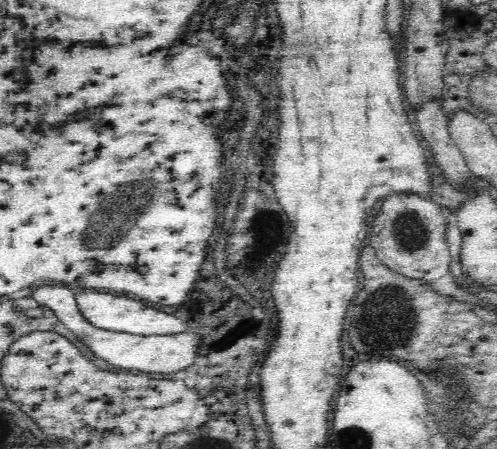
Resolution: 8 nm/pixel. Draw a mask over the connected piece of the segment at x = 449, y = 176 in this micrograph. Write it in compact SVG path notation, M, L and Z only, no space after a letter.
M440 97L430 98L430 100L422 102L422 104L414 110L414 114L417 118L419 129L421 130L421 136L428 141L430 148L432 148L432 156L434 156L438 168L444 172L444 178L452 184L464 184L466 177L469 177L472 174L467 167L462 153L459 151L459 148L454 145L454 141L450 138L450 133L447 129L449 118L442 108Z

